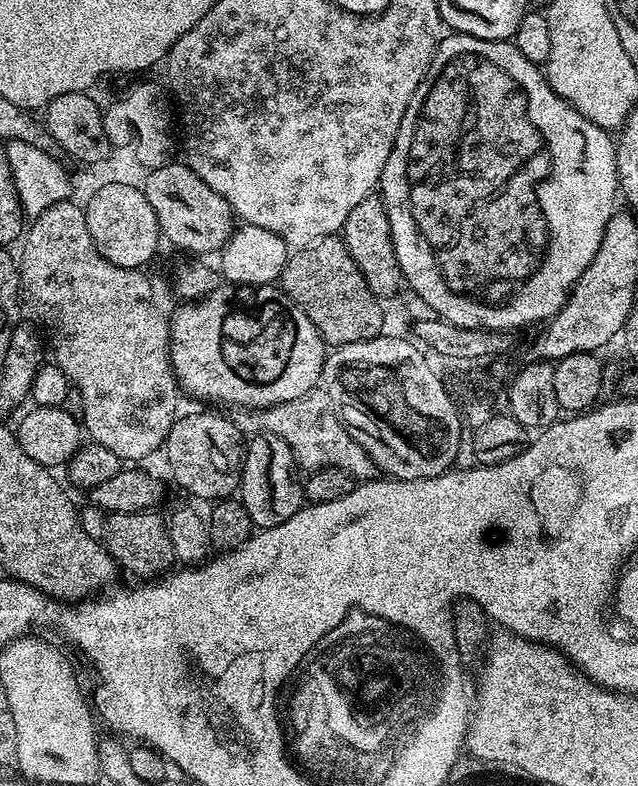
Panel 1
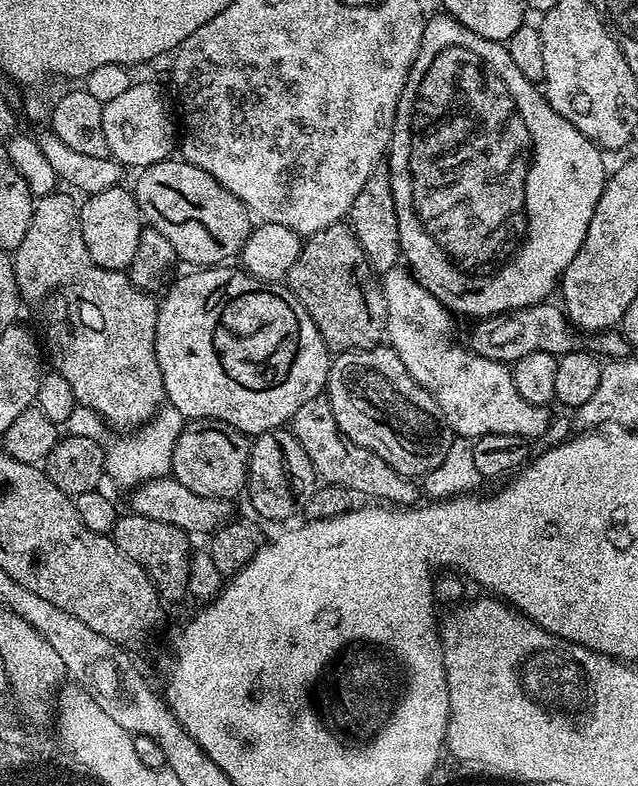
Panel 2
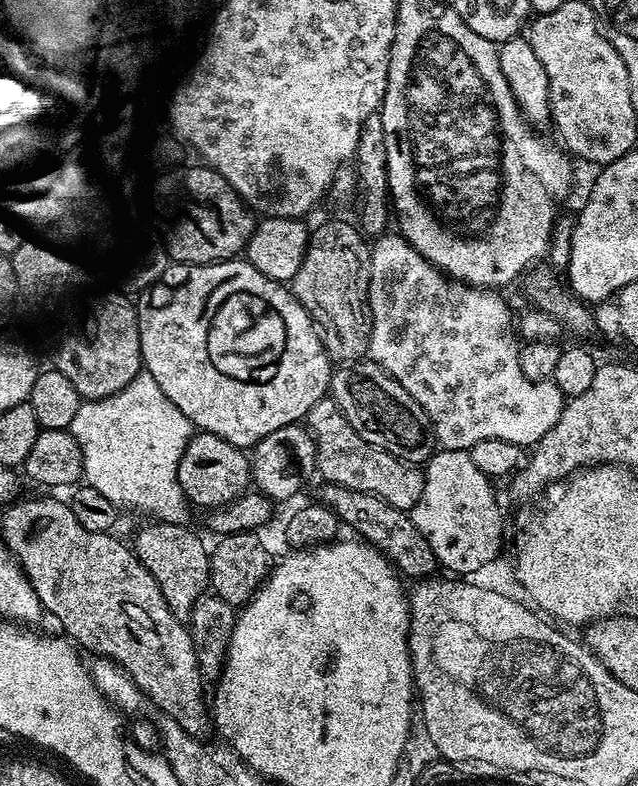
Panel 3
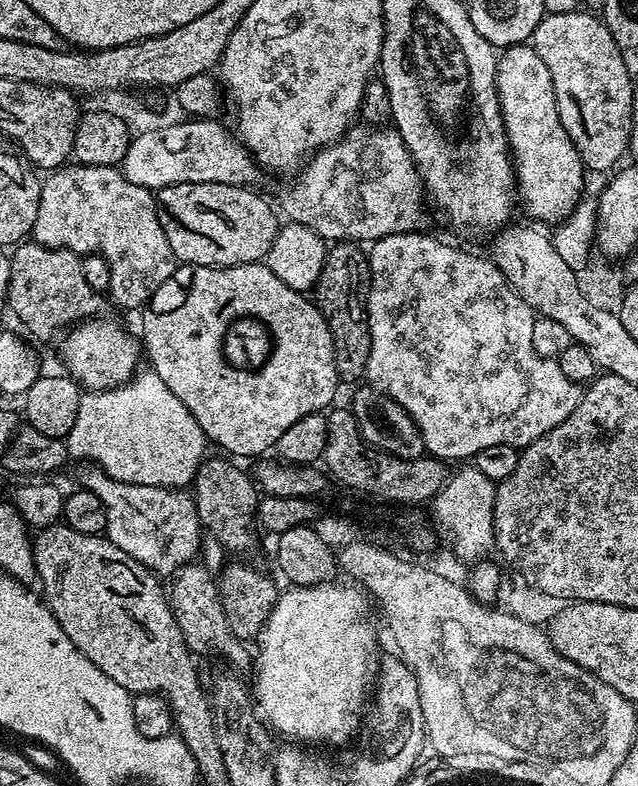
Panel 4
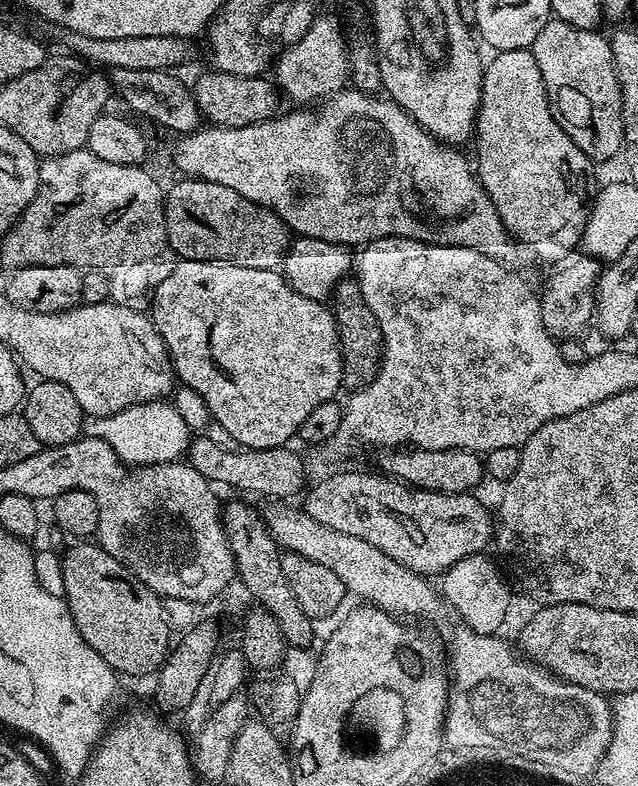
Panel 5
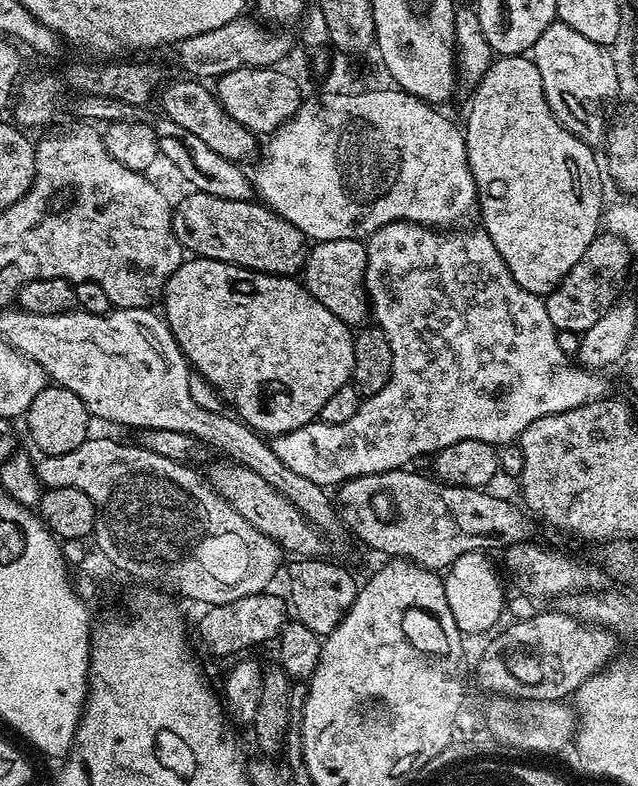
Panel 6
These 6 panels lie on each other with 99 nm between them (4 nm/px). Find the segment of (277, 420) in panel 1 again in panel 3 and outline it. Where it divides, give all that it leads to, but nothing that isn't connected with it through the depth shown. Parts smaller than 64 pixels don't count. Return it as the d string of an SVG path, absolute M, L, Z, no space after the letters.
M332 398L314 402L306 417L306 427L316 440L316 469L327 483L346 486L362 494L374 494L398 510L409 513L422 496L424 473L415 463L399 460L378 446L371 445L354 430Z

